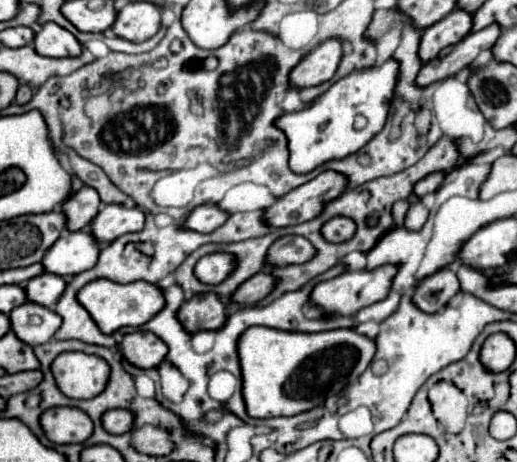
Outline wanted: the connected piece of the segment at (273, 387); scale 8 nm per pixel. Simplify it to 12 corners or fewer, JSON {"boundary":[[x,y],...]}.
{"boundary":[[248,327],[246,413],[294,417],[358,381],[354,329]]}

